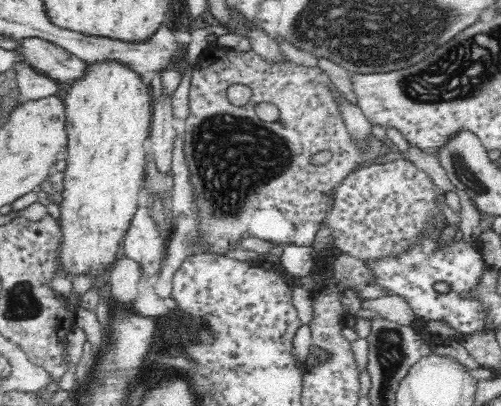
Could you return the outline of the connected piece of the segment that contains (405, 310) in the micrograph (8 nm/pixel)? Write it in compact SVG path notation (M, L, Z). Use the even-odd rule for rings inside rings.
M385 294L379 298L365 299L362 302L362 308L376 311L389 322L401 326L413 327L417 320L417 315L407 299L397 294Z

